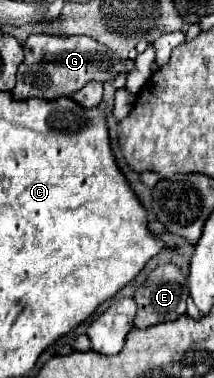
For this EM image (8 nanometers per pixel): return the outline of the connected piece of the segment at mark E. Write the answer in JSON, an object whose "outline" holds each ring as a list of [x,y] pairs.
{"outline":[[[162,264],[136,288],[134,298],[138,304],[136,328],[150,328],[160,322],[176,320],[186,314],[188,288],[184,286],[184,274],[174,264]]]}

